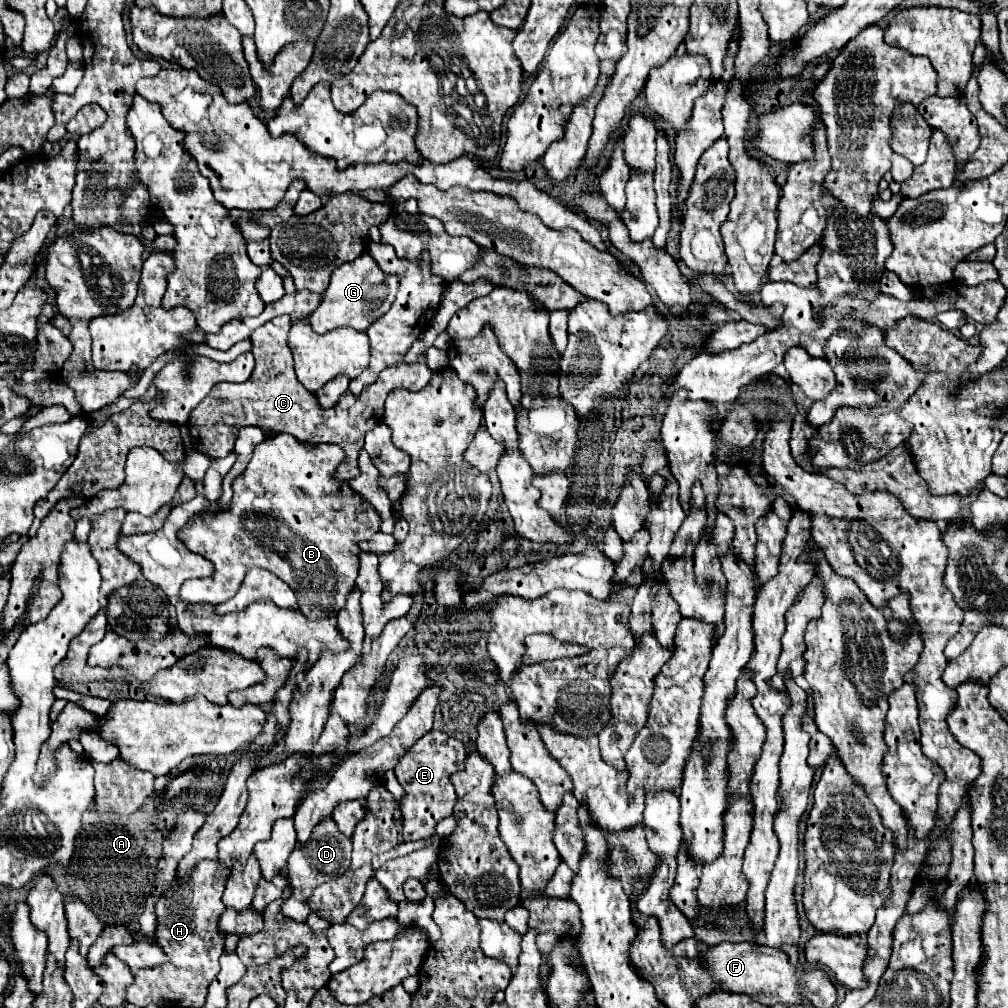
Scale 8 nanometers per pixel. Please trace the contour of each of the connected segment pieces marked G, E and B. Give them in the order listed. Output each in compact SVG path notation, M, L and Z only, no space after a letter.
M362 253L360 257L356 257L356 261L344 263L334 269L324 301L308 317L310 325L316 333L328 333L336 327L352 327L356 331L366 331L368 325L372 325L378 317L388 313L396 297L396 291L398 277L384 273L368 253Z
M432 729L424 737L420 737L420 741L416 741L412 749L408 749L408 753L398 761L396 777L406 791L406 795L400 801L404 841L420 841L432 837L436 833L438 821L452 815L456 793L450 775L462 769L464 759L466 759L466 749L462 741L448 737L444 731Z
M288 433L256 445L246 471L232 481L234 495L230 507L216 513L202 513L180 529L178 539L186 545L186 549L214 563L214 575L186 581L180 589L180 597L188 603L224 603L236 595L248 569L262 567L292 587L298 597L300 611L310 621L336 617L336 613L344 607L358 575L358 559L362 553L358 547L360 541L366 541L380 531L380 517L374 507L358 493L352 493L348 483L338 483L332 479L332 473L342 459L344 451L338 445L320 443L312 449L306 449L304 443Z

